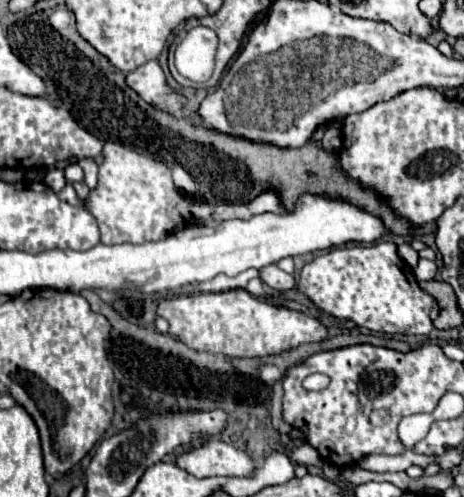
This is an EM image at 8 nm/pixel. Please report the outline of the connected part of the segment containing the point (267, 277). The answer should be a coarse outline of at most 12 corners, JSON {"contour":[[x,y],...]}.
{"contour":[[276,264],[260,268],[262,282],[274,290],[290,290],[296,284]]}

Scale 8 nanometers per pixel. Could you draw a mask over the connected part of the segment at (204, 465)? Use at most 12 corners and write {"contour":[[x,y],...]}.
{"contour":[[216,438],[180,454],[196,478],[250,476],[246,452]]}

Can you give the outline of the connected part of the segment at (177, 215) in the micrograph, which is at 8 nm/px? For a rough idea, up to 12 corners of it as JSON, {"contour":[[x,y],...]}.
{"contour":[[106,144],[88,202],[104,244],[162,240],[176,224],[284,212],[276,192],[244,206],[198,202],[170,168]]}

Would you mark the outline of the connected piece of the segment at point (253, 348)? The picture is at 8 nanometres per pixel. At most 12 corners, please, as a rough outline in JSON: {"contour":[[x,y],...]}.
{"contour":[[248,290],[168,298],[198,352],[264,358],[320,342],[318,318]]}

